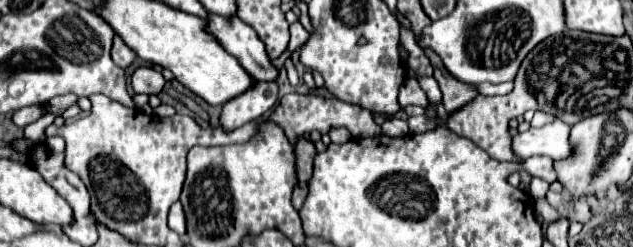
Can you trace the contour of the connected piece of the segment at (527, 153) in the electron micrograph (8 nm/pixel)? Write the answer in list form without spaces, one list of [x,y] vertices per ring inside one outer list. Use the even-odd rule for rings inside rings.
[[[555,120],[543,128],[531,128],[513,138],[513,150],[523,158],[549,156],[553,160],[565,160],[573,152],[569,130],[571,126],[561,120]]]

